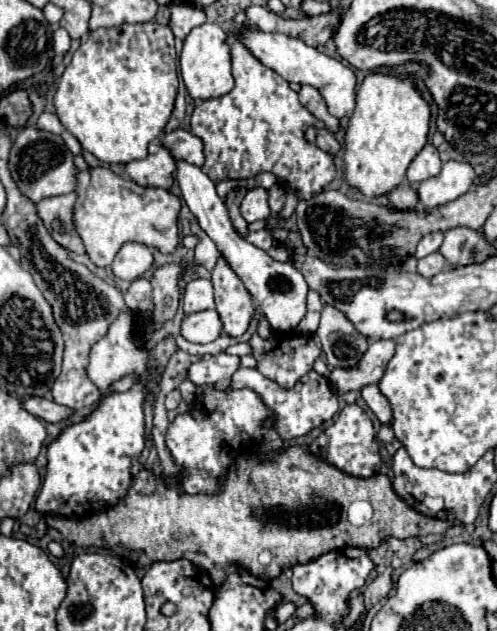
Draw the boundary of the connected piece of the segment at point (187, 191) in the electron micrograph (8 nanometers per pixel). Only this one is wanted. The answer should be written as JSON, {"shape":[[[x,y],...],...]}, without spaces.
{"shape":[[[178,162],[178,184],[182,190],[182,198],[188,204],[190,212],[198,218],[200,228],[212,238],[212,242],[218,246],[218,250],[222,252],[222,256],[226,258],[230,268],[238,274],[238,278],[250,292],[254,306],[268,318],[268,322],[274,330],[282,330],[282,332],[294,330],[306,314],[308,286],[306,286],[304,276],[290,262],[284,264],[284,262],[272,260],[264,250],[248,244],[232,228],[228,210],[226,210],[224,202],[218,198],[214,182],[200,168],[186,164],[186,162]]]}

